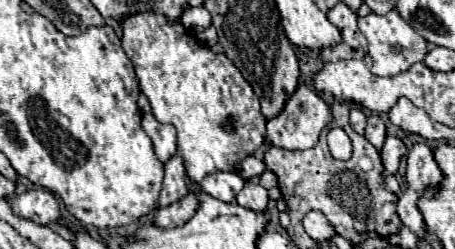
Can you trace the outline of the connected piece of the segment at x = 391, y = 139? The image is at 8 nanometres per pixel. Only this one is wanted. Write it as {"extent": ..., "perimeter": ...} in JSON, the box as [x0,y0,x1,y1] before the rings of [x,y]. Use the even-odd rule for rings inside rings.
{"extent":[380,136,406,176],"perimeter":[[[388,136],[384,142],[384,148],[380,152],[382,162],[384,162],[384,176],[386,174],[396,174],[398,172],[398,162],[406,154],[406,146],[398,136]]]}

